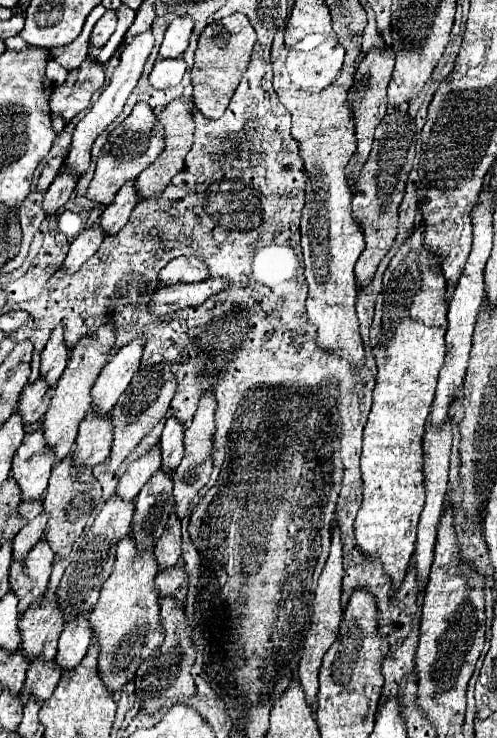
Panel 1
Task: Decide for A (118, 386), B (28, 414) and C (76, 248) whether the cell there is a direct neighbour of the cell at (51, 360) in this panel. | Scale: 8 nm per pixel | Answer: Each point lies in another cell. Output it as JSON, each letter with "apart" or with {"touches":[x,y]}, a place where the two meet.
{"A":"apart","B":{"touches":[45,382]},"C":"apart"}

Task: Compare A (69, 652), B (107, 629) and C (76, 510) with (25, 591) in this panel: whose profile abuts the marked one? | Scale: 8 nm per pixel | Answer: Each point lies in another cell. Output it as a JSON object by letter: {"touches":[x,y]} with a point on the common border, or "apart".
{"A":"apart","B":"apart","C":{"touches":[49,546]}}

